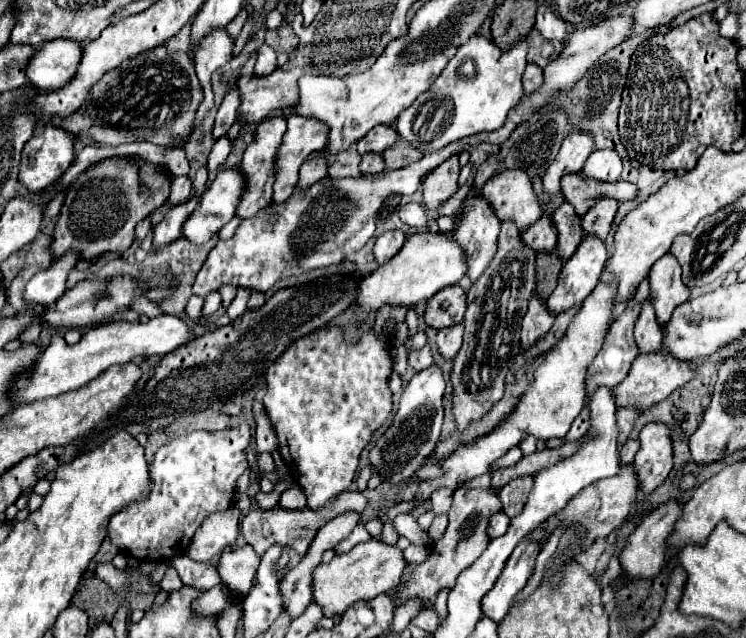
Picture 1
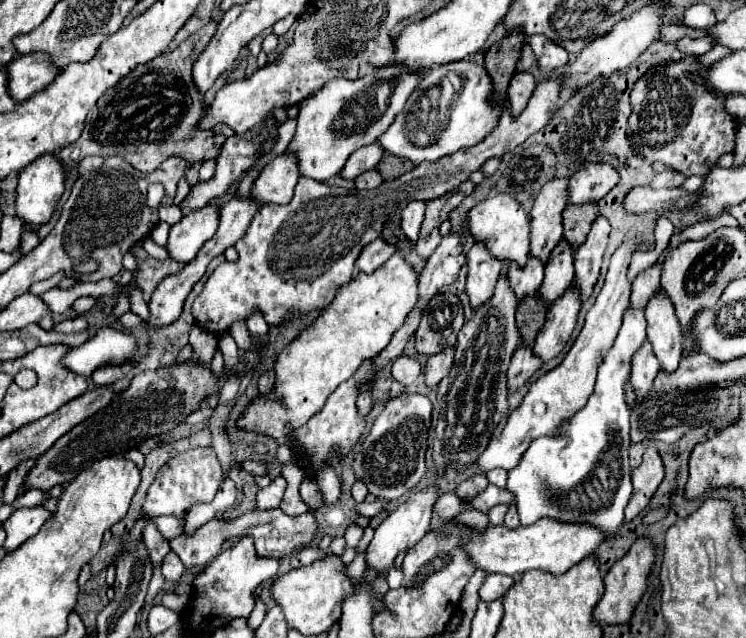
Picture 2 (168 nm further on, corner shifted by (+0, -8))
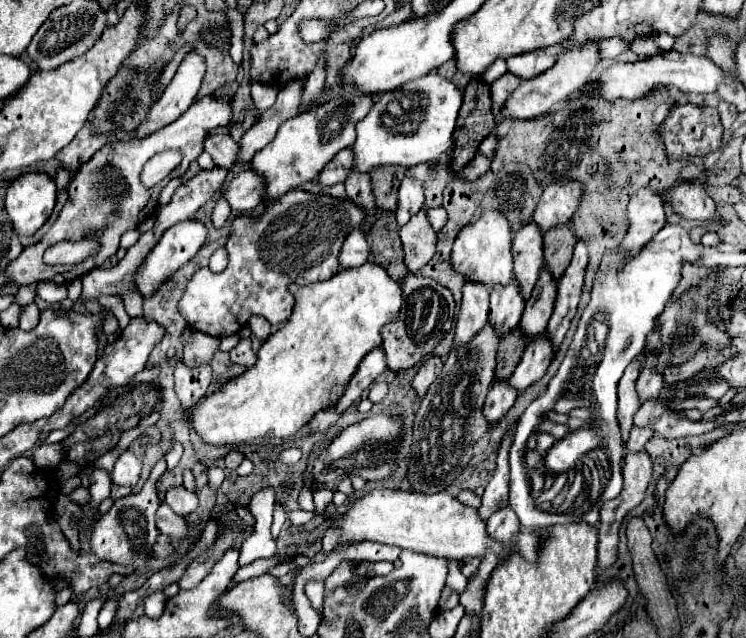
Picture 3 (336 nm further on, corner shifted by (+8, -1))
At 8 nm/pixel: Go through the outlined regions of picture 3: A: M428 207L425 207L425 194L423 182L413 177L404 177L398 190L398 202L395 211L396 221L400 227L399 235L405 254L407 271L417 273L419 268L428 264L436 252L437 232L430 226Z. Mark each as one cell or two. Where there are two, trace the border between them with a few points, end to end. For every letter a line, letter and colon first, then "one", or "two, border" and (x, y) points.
A: two, border (425, 208), (419, 210), (400, 227)

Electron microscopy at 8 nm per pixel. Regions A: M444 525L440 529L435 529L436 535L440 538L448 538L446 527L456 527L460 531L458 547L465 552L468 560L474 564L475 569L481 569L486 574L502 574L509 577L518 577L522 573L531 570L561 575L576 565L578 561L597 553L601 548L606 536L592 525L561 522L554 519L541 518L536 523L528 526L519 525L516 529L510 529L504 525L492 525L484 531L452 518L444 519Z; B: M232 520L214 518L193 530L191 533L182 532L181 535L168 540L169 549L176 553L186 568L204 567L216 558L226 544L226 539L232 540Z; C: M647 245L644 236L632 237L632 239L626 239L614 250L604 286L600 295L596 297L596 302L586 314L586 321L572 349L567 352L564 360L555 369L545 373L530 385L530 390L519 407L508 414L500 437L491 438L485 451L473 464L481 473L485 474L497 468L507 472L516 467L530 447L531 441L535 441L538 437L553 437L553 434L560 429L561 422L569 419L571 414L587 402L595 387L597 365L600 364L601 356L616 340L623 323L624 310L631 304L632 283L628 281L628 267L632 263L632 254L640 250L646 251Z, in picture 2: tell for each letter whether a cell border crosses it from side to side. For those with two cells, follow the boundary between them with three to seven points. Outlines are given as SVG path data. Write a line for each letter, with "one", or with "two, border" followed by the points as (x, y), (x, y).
A: one
B: one
C: one

